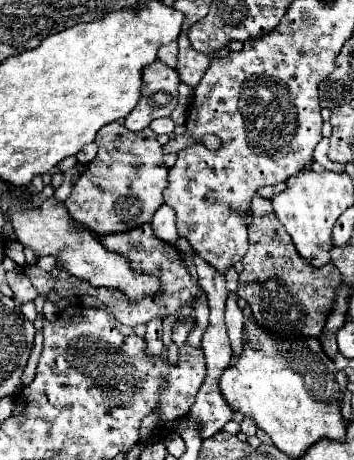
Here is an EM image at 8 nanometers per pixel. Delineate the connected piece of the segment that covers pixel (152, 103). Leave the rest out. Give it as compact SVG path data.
M155 60L151 66L145 66L143 94L135 110L125 118L125 128L131 132L139 132L147 128L153 120L169 116L177 106L179 82L179 74L159 60Z

